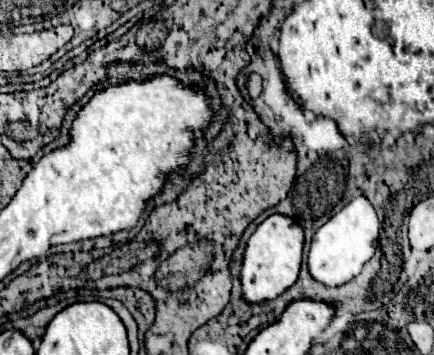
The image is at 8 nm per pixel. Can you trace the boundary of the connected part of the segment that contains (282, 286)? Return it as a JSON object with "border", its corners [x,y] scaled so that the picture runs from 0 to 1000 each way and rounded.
{"border":[[[624,603],[606,620],[592,648],[578,659],[565,704],[565,732],[555,755],[555,800],[560,839],[578,856],[601,845],[638,839],[666,806],[680,800],[694,755],[694,710],[698,710],[698,637],[657,603]]]}

